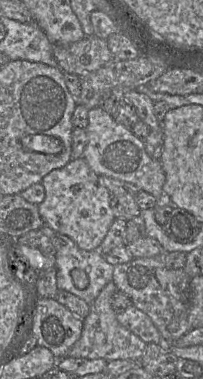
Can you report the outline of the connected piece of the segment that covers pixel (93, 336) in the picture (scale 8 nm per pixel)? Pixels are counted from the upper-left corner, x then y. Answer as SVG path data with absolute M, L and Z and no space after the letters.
M110 281L101 290L98 297L90 305L90 312L83 320L83 330L79 340L70 348L67 356L86 359L118 359L140 361L147 344L137 335L123 327L117 320L117 314L112 308L112 298L117 292L115 283Z

